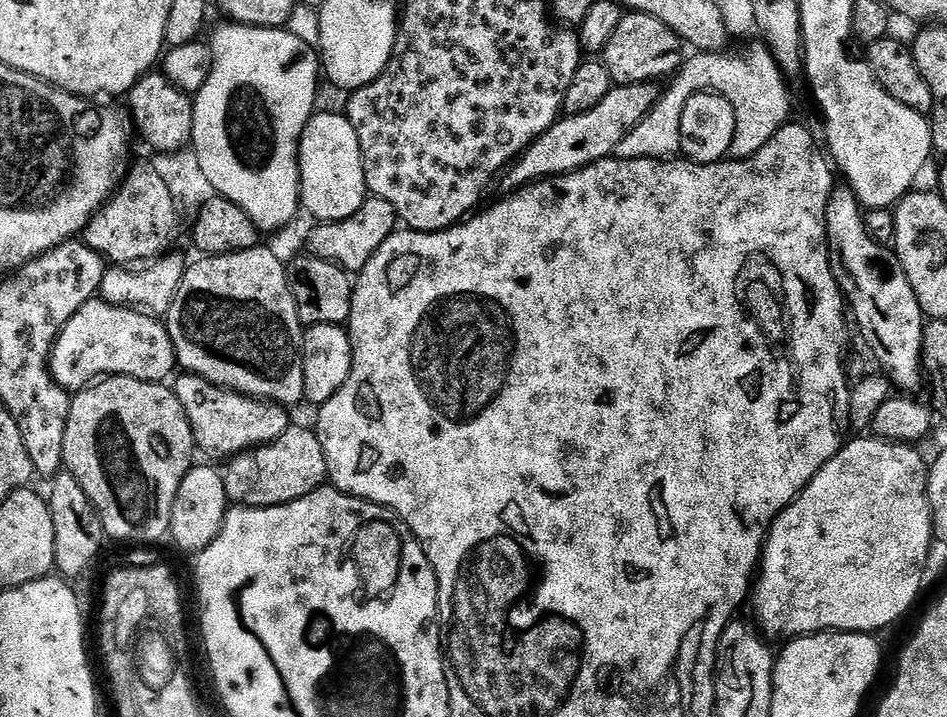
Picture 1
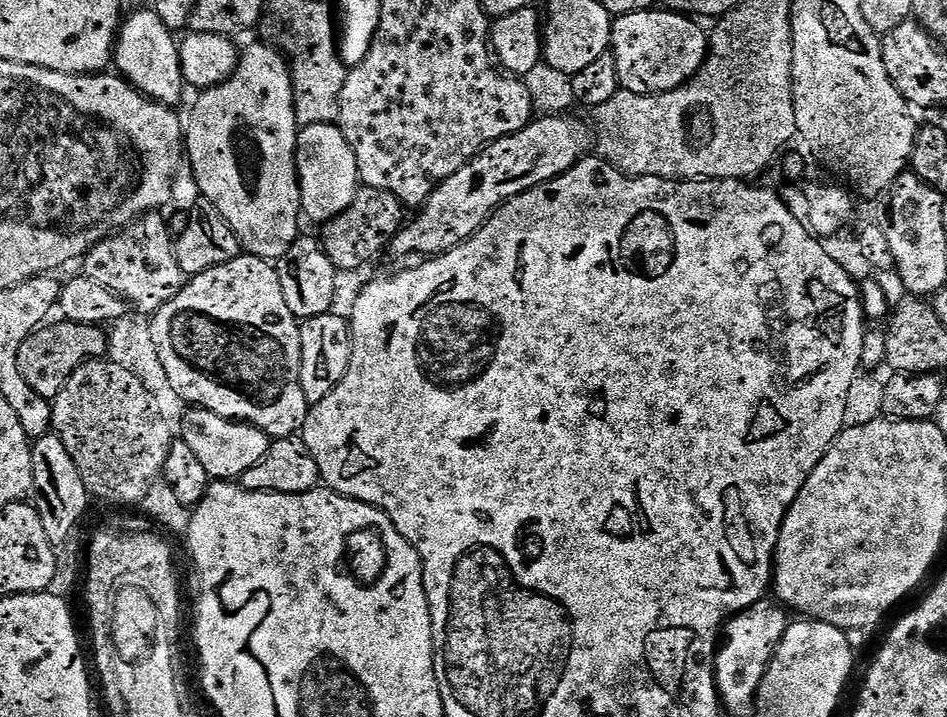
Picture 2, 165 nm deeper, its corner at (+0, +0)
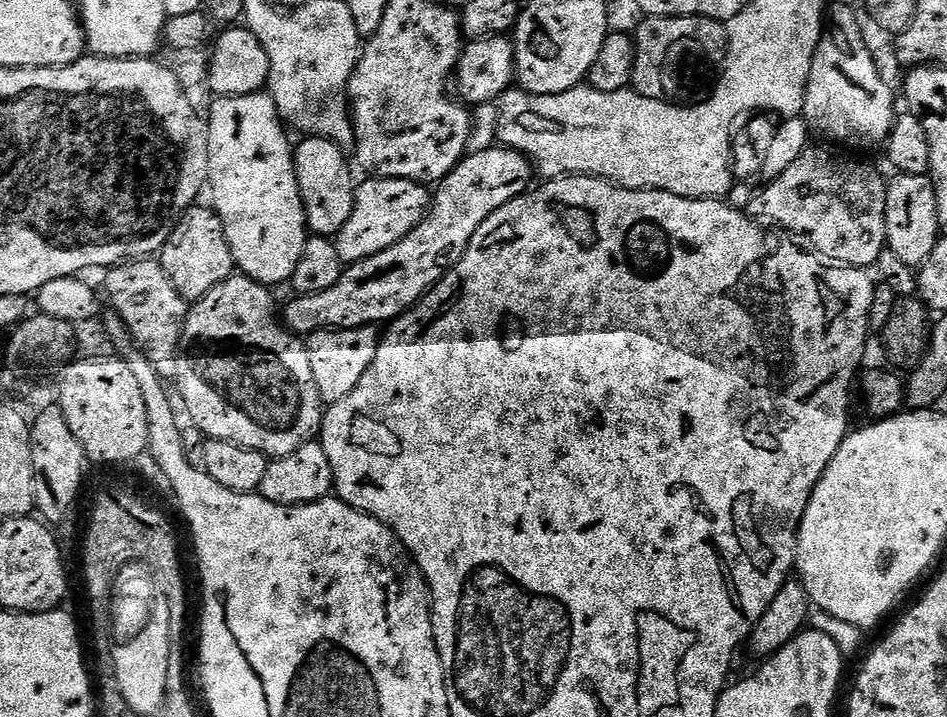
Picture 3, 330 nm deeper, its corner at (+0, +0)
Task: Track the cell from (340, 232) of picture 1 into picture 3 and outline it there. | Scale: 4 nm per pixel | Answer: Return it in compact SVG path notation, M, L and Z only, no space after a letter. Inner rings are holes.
M368 178L358 188L356 208L335 241L340 257L346 262L359 262L394 246L423 224L430 207L430 192L423 184L412 180Z

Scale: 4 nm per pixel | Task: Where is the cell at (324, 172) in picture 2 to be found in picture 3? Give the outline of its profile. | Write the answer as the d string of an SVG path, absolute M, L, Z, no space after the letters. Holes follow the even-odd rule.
M310 136L301 139L299 148L295 149L294 155L296 158L296 177L300 183L300 193L304 195L304 209L308 215L309 229L317 237L332 238L339 234L346 222L351 218L352 212L356 208L358 199L358 184L357 181L352 181L352 172L348 169L348 160L345 149L341 148L333 140L323 140L320 136Z

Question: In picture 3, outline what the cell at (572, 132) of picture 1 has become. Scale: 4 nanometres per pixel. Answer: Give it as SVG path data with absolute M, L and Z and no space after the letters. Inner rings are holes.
M491 147L485 152L476 152L473 156L472 153L465 155L460 165L435 189L434 199L431 201L423 224L419 224L409 236L370 258L353 263L335 287L328 288L325 292L300 294L297 295L297 300L290 301L288 320L286 316L287 327L297 334L305 334L304 332L315 334L321 330L341 328L367 328L391 322L397 316L402 316L405 312L415 308L459 264L460 257L468 251L469 244L477 239L476 231L499 208L506 207L511 200L518 199L519 201L533 187L531 186L532 172L534 176L533 161L529 160L524 153L515 152L513 148Z

